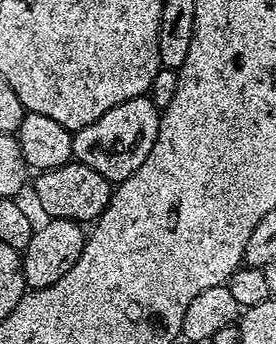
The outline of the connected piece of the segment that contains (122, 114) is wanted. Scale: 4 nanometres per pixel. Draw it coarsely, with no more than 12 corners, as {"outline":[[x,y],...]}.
{"outline":[[147,96],[72,133],[74,161],[124,182],[157,144]]}

